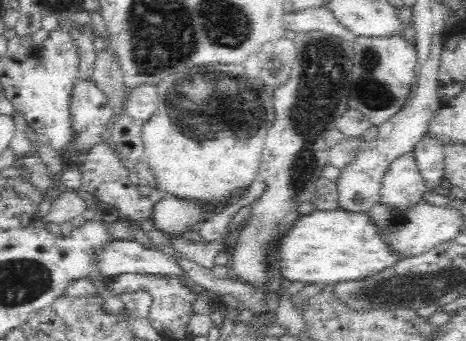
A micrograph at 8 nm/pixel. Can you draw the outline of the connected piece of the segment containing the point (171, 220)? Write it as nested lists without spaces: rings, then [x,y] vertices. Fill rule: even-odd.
[[[164,195],[153,206],[153,221],[156,229],[167,235],[183,235],[187,229],[199,230],[199,227],[211,216],[208,209],[220,209],[226,206],[211,208],[200,206],[192,201],[176,198],[172,195]]]

